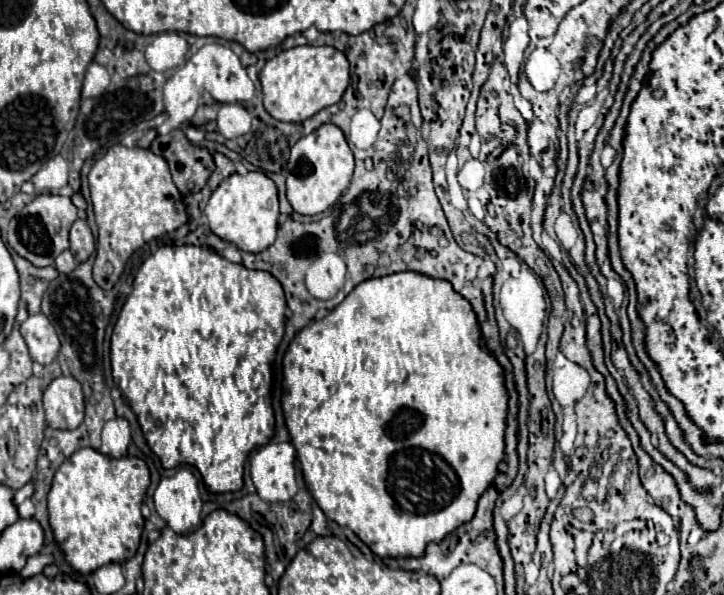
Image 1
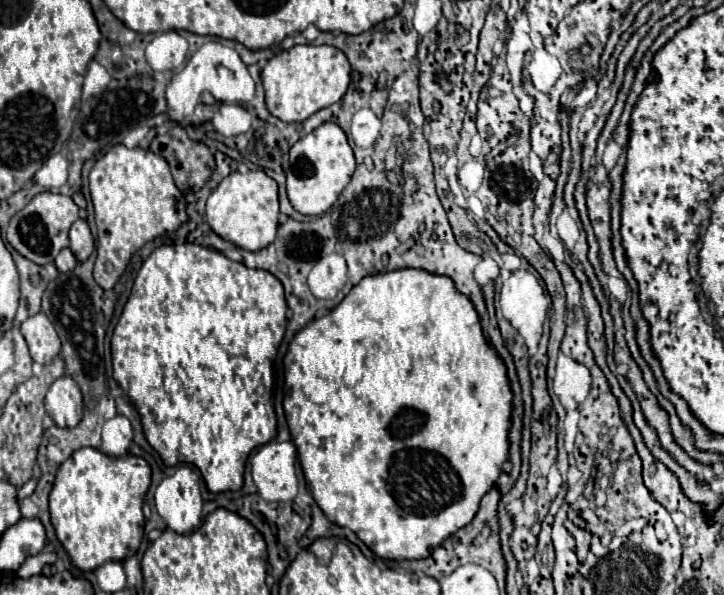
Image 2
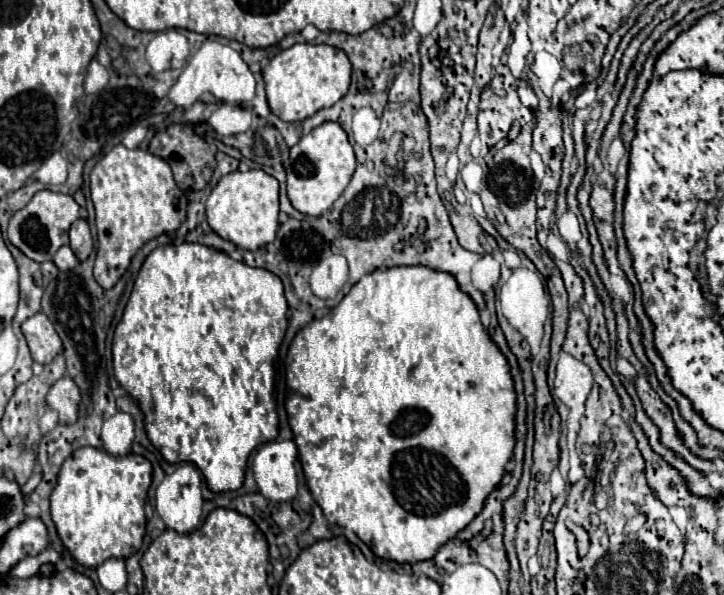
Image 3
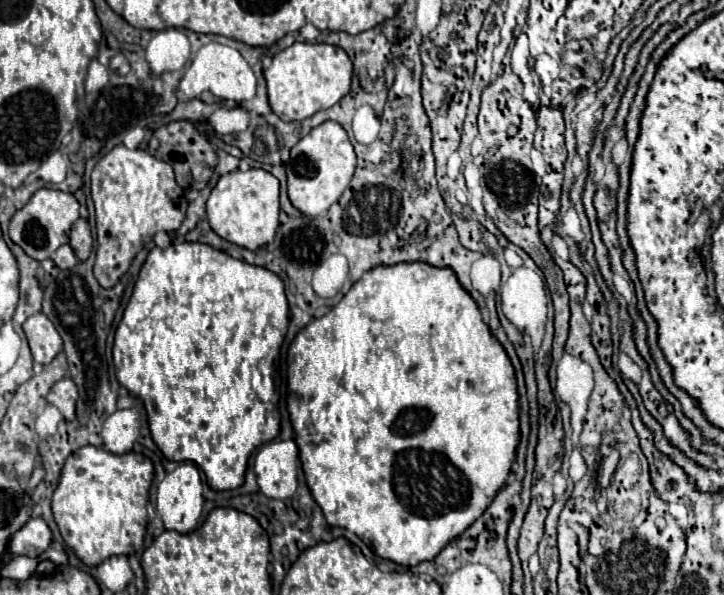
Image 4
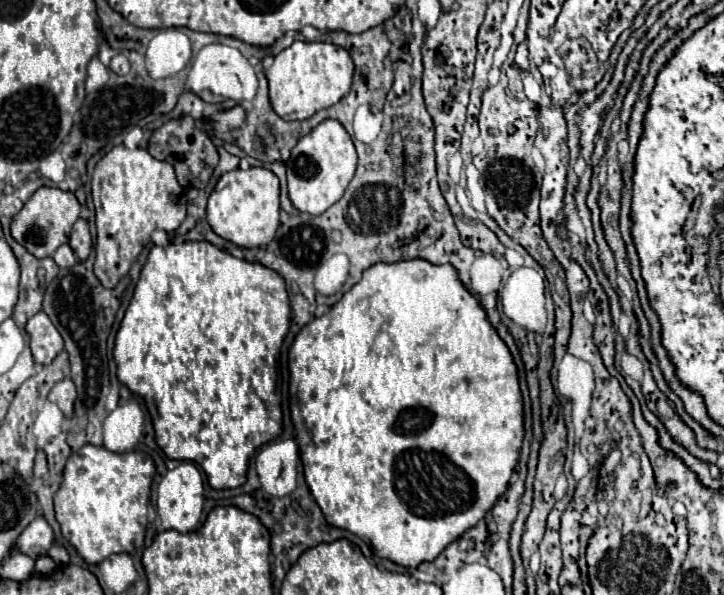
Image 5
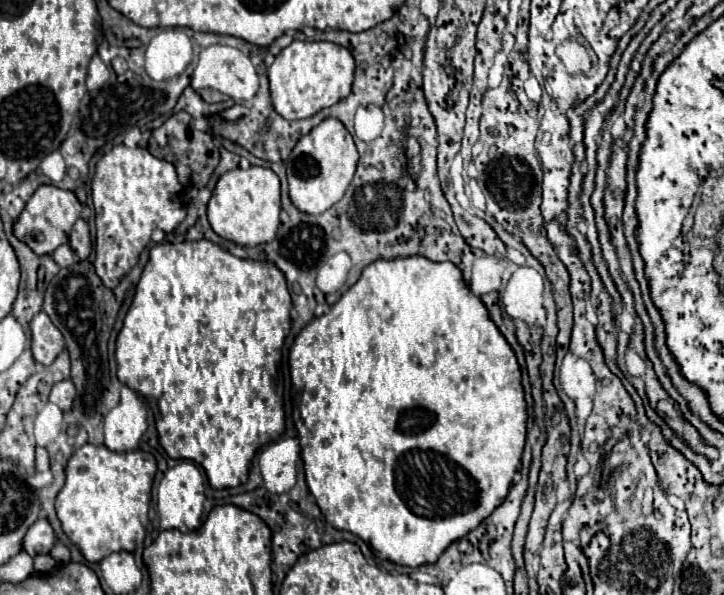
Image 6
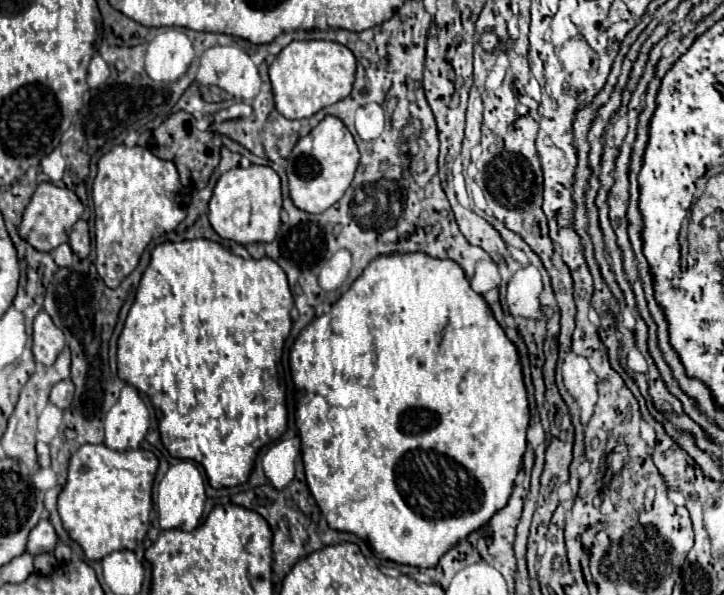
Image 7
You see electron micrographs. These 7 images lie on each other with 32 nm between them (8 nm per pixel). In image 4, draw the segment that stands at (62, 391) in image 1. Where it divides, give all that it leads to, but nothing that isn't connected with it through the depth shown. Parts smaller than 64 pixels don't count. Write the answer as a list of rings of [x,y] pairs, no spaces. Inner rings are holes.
[[[64,376],[58,380],[52,390],[48,392],[46,400],[60,410],[66,422],[72,422],[76,418],[76,400],[78,400],[78,388],[70,376]]]

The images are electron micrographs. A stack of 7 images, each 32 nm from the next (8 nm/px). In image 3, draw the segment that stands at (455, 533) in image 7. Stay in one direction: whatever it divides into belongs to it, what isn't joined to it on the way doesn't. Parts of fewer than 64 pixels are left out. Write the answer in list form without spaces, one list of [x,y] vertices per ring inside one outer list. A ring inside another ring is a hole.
[[[400,266],[364,276],[358,284],[352,286],[342,302],[330,310],[330,314],[320,320],[312,320],[294,336],[284,364],[286,386],[290,390],[284,406],[308,488],[324,516],[332,524],[352,530],[366,546],[370,546],[376,556],[394,562],[420,562],[432,558],[440,544],[454,538],[456,532],[474,520],[484,504],[484,498],[500,484],[504,466],[510,460],[514,448],[516,392],[506,358],[484,330],[472,298],[460,292],[456,280],[450,274],[436,272],[426,266]]]

